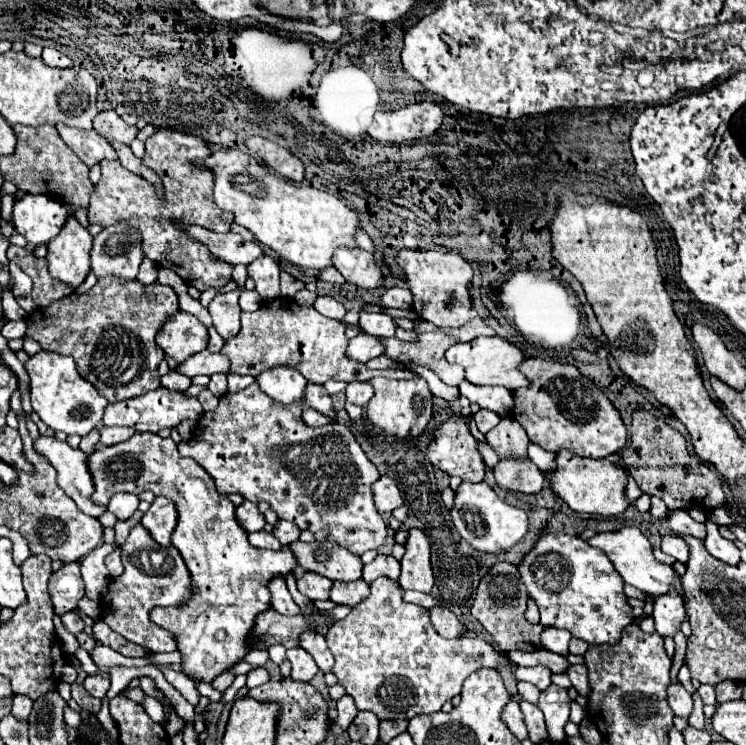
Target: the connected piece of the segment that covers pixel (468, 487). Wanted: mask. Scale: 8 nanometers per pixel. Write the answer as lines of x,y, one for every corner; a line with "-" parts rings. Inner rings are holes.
461,483
455,491
455,505
451,509
451,519
459,535
481,553
499,553
515,547
529,529
527,513
519,507
511,507
501,501
495,491
485,483

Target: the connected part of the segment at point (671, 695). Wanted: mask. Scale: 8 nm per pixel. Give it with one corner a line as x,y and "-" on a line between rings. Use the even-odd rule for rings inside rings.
671,683
671,687
667,689
667,699
669,699
669,705
671,705
671,709
675,711
677,717
689,719
689,715
691,715
691,711
693,711
693,699
691,699
691,695
685,691
683,685

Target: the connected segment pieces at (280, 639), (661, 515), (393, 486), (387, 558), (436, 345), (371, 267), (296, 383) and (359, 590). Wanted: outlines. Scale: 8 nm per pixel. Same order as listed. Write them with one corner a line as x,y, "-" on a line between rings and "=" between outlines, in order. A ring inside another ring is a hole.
273,607
259,613
255,619
255,627
249,635
249,651
251,649
265,649
273,645
283,645
287,649
299,647
299,635
303,631
317,631
309,625
303,613
299,615
279,615
=
651,497
651,511
649,511
653,517
657,517
657,519
665,519
667,515
669,515
669,509
665,507
665,503
661,501
661,499
657,499
657,497
=
383,475
373,483
373,499
375,499
375,507
379,513
391,513
393,509
403,505
397,483
389,475
=
377,555
373,563
363,567
363,579
367,583
373,583
377,577
389,577
399,587
399,561
393,555
=
443,331
421,333
415,343
405,343
395,337
381,339
381,343
385,343
385,355
401,365
413,363
413,365
427,367
435,371
443,383
461,383
465,379
463,367
447,363
443,355
453,343
457,343
455,337
=
359,247
335,251
333,267
345,277
345,281
349,281
361,289
383,287
381,271
375,265
373,255
359,249
=
275,367
275,369
263,371
263,375
255,377
255,381
261,387
261,391
265,391
271,399
283,405
303,401
305,387
307,387
307,379
303,379
299,371
289,367
=
363,579
355,581
335,581
331,587
331,601
339,605
355,607
363,599
369,597
369,585

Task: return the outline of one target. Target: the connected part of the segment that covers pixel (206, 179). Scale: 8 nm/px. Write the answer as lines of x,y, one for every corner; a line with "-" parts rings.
157,129
155,135
147,139
143,163
161,177
165,187
165,199
159,199
149,183
143,183
141,177
123,169
119,161
101,161
101,179
95,185
87,213
89,223
111,227
123,221
135,227
143,239
143,255
161,267
173,269
187,281
187,285
193,285
199,291
225,285
227,281
231,281
231,265
225,261
211,261
211,253
205,245
189,239
175,229
173,224
169,224
171,219
177,219
181,223
201,225
217,233
229,231
233,215
219,209
211,197
213,173
209,169
199,169
191,165
191,159
203,159
209,153
211,151
201,137
187,135
177,129

